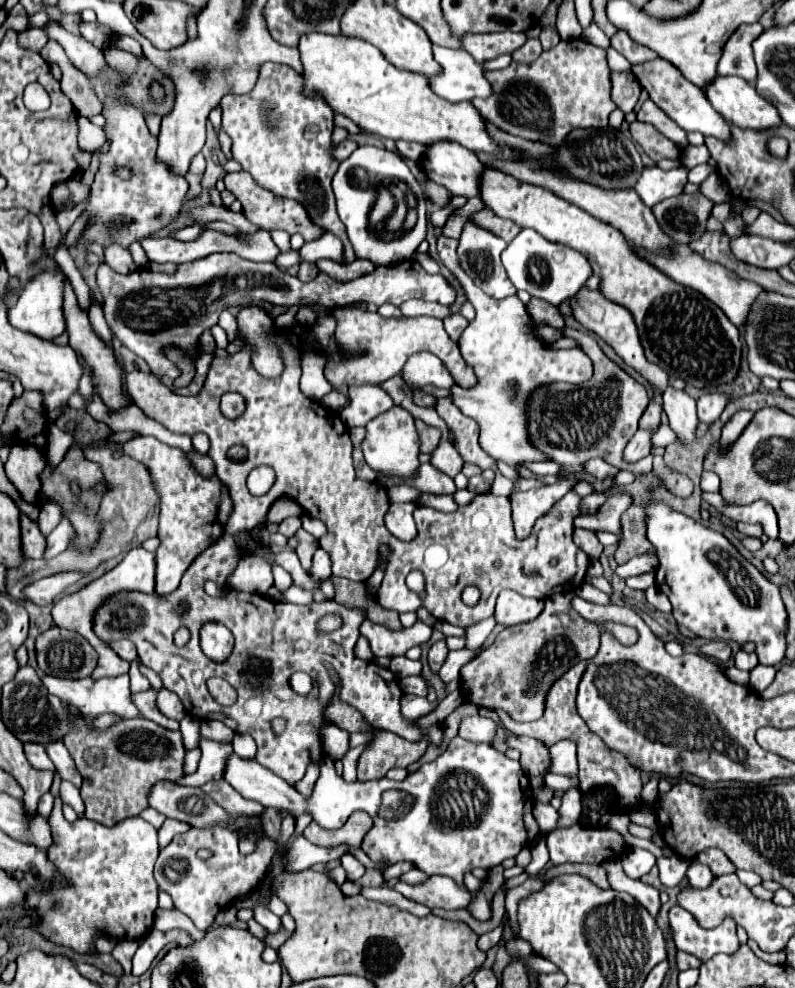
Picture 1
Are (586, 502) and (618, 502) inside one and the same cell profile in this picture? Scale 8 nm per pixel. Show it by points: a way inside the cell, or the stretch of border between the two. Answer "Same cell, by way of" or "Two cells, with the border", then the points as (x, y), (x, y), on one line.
Two cells, with the border (578, 515), (592, 516), (596, 514), (600, 506), (608, 498)

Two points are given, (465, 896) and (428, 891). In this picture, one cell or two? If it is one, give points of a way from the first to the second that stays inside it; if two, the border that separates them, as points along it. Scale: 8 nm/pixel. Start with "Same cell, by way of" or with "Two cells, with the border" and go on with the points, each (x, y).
Same cell, by way of (446, 894)

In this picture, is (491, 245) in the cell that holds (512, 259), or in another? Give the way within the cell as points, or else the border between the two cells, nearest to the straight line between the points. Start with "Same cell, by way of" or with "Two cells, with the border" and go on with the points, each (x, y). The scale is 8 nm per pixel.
Two cells, with the border (507, 243), (507, 248), (501, 255), (501, 261), (510, 282), (516, 287), (517, 291)

